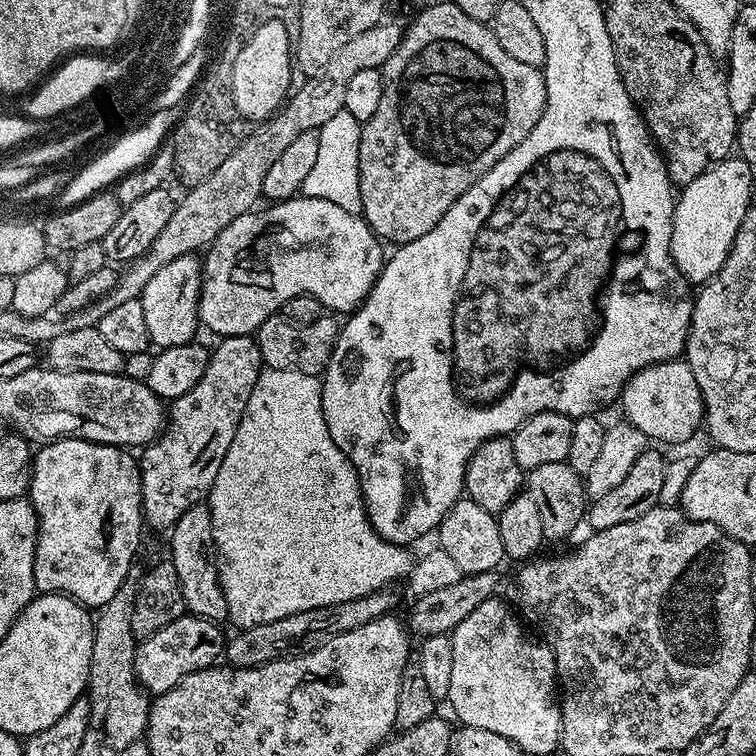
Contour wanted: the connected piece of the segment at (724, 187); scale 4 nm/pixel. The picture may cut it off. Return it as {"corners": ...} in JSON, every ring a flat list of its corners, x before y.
{"corners":[[729,158,718,160,708,168,694,182,683,185,681,194,672,209,672,257,678,270,693,285,699,286,709,280,720,269,722,262,726,262,730,246,738,234,738,226,742,226,742,218,746,218,746,210,754,198,752,192,753,165,747,164,743,158]]}

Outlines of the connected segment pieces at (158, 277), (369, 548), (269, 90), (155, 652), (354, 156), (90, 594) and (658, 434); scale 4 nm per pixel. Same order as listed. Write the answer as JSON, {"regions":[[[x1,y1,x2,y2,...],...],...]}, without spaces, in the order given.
{"regions":[[[186,255,166,262,150,282,146,282,140,295,142,310,146,310,146,330,149,341,157,349,182,346,197,339,198,313,200,311,200,282,202,264,195,255]],[[261,367,258,382,254,382,254,390,250,390,250,402,246,402,242,422,238,422,238,430,234,430,234,442,230,442,230,450,226,450,222,466,218,466,218,478,214,478,214,486,208,492,206,503,214,526,216,572,220,575,222,594,226,594,228,620,236,623,237,629,262,626,262,622,278,622,278,618,290,618,290,614,298,614,302,610,314,610,318,606,334,606,334,602,350,602,352,598,362,598,379,588,395,585,397,583,395,580,407,581,412,569,413,553,408,553,411,551,403,544,392,544,388,540,383,540,374,530,366,514,364,495,360,489,360,476,352,465,351,455,338,450,338,442,330,438,330,430,322,414,320,376,302,374,298,370]],[[272,19,262,24,240,50,230,75,233,98,243,118,252,122,269,119,289,95,292,72,292,36,280,20]],[[185,614,170,622,170,626,162,626,162,630,143,637,137,643,134,658,134,670,141,688,153,697,158,697,178,686,186,674,213,667,226,652,226,635,220,628,223,627,215,620]],[[340,111,319,128,318,159,310,170,306,182,302,182,300,192,310,198,326,198,326,202,334,202,334,206,342,206,342,210,350,210,350,214,359,216,362,213,362,194,358,178,358,146,362,122,354,118,354,114]],[[75,438,53,440,35,449,32,458,32,481,28,487,28,496,38,518,36,553,34,554,34,582,37,593,62,592,89,610,99,610,104,607,106,602,110,602,110,598,114,598,114,594,118,594,118,590,123,586,125,580,129,579,131,572,128,571,134,567,134,561,128,556,128,459,132,455,133,453,127,447,118,444,99,444]],[[677,358,661,364,652,364,635,372,624,386,618,401,624,407,623,419,633,424,649,441,661,440,664,444,684,444,704,422,704,403,694,382,694,370,687,359]]]}

